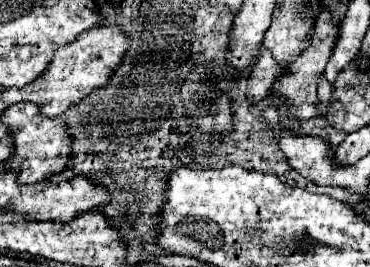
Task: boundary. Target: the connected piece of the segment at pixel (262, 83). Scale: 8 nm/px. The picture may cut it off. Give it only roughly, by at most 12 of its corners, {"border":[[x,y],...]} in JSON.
{"border":[[264,50],[248,78],[248,104],[266,98],[284,66]]}

